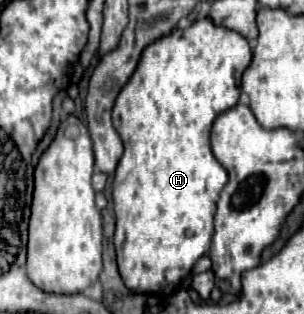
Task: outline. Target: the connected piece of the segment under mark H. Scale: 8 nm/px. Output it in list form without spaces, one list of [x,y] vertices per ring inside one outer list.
[[[204,18],[186,30],[174,30],[150,44],[142,52],[136,72],[118,94],[112,120],[124,142],[124,154],[118,160],[112,182],[116,214],[114,248],[118,272],[130,292],[152,294],[158,298],[176,294],[198,258],[208,252],[214,234],[216,202],[220,190],[228,182],[226,170],[212,156],[210,128],[220,112],[238,102],[240,78],[250,60],[252,50],[240,34]]]

